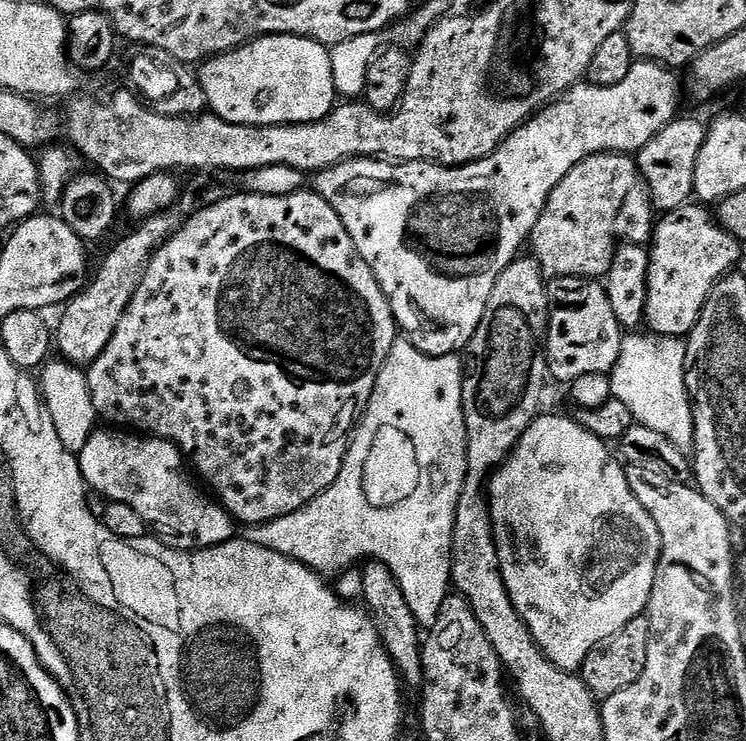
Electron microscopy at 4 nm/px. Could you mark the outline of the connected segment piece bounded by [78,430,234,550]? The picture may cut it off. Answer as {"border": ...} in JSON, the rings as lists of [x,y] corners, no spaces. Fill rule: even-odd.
{"border":[[[120,430],[100,431],[93,431],[78,454],[80,473],[93,493],[101,492],[105,501],[130,506],[130,510],[144,519],[145,525],[160,528],[159,535],[167,538],[169,548],[213,548],[233,539],[232,515],[215,499],[204,501],[203,494],[184,473],[186,457],[175,444],[140,434],[123,436]]]}

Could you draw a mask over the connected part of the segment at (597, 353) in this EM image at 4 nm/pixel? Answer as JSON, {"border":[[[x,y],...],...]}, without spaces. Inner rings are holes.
{"border":[[[557,276],[547,281],[548,286],[548,354],[549,377],[564,386],[571,386],[582,374],[608,374],[620,357],[624,341],[622,329],[610,306],[605,285],[583,276]]]}

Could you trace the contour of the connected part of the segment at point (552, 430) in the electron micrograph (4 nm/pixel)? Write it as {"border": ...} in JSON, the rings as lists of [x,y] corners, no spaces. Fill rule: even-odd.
{"border":[[[537,415],[515,450],[492,473],[486,499],[502,582],[506,582],[506,594],[510,594],[514,610],[526,622],[548,661],[576,674],[598,642],[618,634],[626,622],[647,609],[660,561],[660,535],[654,518],[630,490],[625,465],[614,452],[612,457],[611,447],[575,419],[544,415]]]}

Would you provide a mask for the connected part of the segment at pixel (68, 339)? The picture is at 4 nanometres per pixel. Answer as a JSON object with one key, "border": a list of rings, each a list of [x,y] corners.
{"border":[[[161,214],[152,216],[148,220],[141,220],[135,225],[133,232],[128,232],[112,249],[108,252],[108,257],[100,264],[100,269],[96,272],[96,277],[81,290],[80,293],[73,295],[71,299],[63,305],[64,313],[60,316],[60,325],[54,328],[54,348],[63,359],[70,364],[77,366],[91,366],[94,361],[102,354],[102,350],[106,350],[106,346],[110,342],[110,338],[116,329],[116,323],[119,322],[120,316],[126,310],[126,306],[130,302],[130,298],[134,294],[134,290],[138,286],[140,276],[152,255],[178,227],[178,220],[172,217],[172,214]]]}

